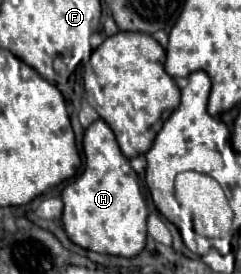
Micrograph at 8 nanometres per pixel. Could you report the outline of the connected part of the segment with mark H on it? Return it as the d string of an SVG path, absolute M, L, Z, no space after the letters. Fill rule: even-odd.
M102 119L94 121L86 129L82 146L86 155L86 169L62 191L64 231L72 243L88 251L134 257L146 245L148 217L148 209L138 185L138 175L130 167L130 161L122 155L112 129Z

